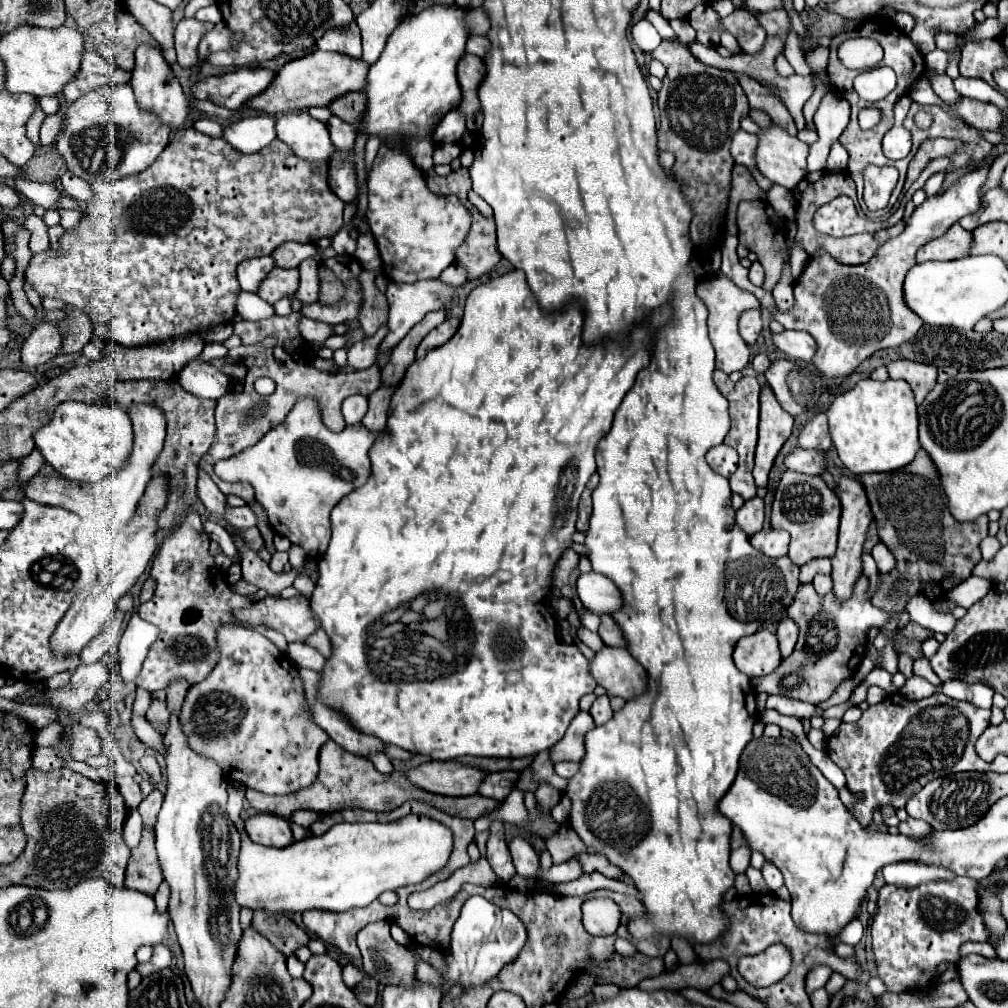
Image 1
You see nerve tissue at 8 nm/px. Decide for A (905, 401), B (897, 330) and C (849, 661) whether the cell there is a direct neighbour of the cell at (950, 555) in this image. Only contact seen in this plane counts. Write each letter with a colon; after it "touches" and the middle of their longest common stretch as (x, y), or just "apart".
A: touches (891, 470)
B: apart
C: touches (877, 606)

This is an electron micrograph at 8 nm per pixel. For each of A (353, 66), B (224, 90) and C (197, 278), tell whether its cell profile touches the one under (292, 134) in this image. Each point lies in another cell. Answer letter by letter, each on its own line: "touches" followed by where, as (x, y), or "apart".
A: touches (286, 112)
B: apart
C: touches (297, 155)

